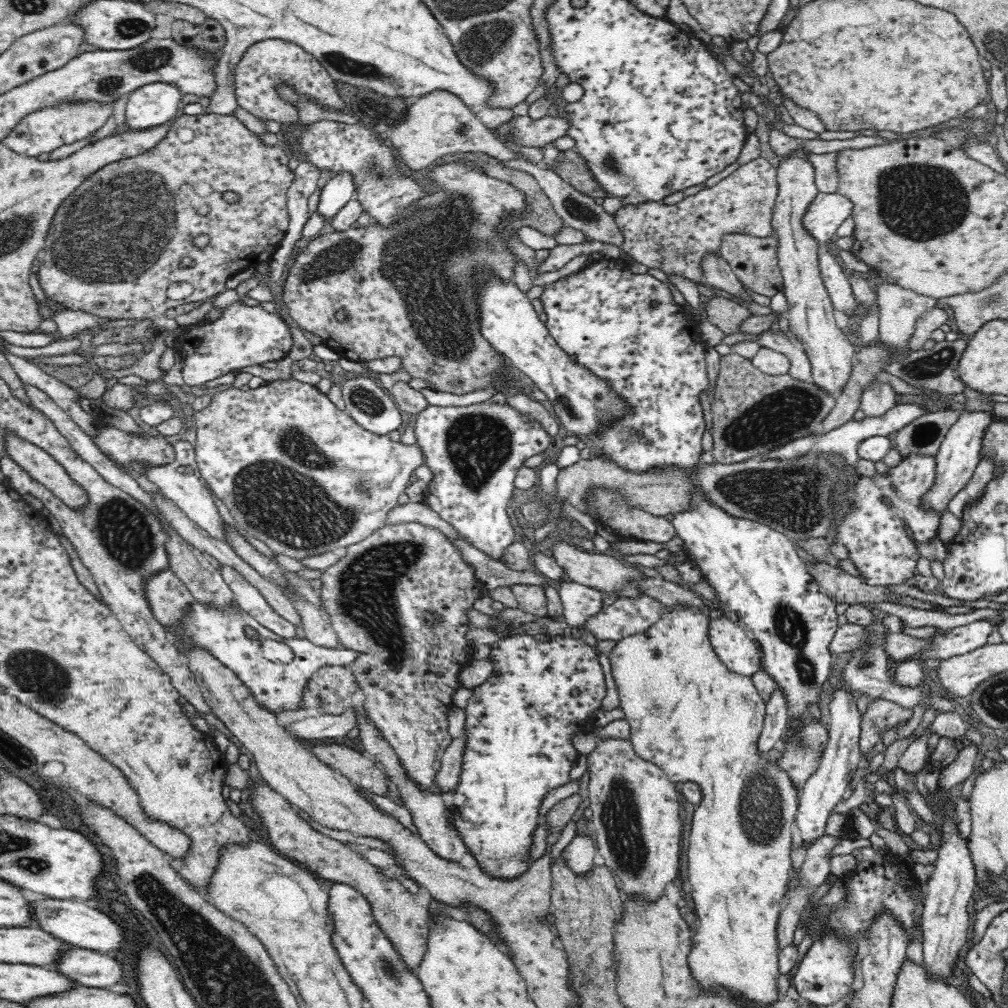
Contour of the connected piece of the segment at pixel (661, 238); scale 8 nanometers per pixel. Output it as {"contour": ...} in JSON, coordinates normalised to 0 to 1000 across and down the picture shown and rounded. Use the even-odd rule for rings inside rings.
{"contour":[[[753,156],[733,166],[710,185],[694,188],[672,202],[621,203],[608,213],[619,233],[616,248],[643,266],[653,266],[660,272],[676,272],[694,283],[700,280],[696,275],[694,256],[702,250],[713,252],[718,233],[730,231],[754,236],[768,233],[766,214],[771,191],[771,167]]]}

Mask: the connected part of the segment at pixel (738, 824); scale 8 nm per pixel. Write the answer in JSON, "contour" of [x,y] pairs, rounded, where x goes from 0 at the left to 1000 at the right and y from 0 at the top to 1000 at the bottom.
{"contour":[[[657,601],[655,603],[655,615],[649,617],[642,627],[635,629],[626,629],[610,637],[609,643],[605,645],[603,654],[605,655],[606,668],[609,675],[611,686],[613,686],[614,702],[620,708],[619,712],[625,719],[625,730],[628,743],[631,748],[641,755],[651,758],[668,777],[672,776],[689,776],[694,780],[697,793],[694,800],[688,805],[687,813],[687,821],[683,833],[683,873],[687,878],[687,891],[690,901],[691,913],[695,917],[688,925],[688,939],[685,943],[683,954],[688,970],[696,977],[701,978],[719,978],[725,982],[729,988],[735,986],[741,992],[751,992],[751,994],[768,994],[772,992],[770,983],[770,972],[774,967],[772,963],[772,936],[770,936],[770,917],[772,917],[772,907],[779,897],[784,873],[784,863],[786,863],[786,851],[784,844],[786,841],[786,815],[788,815],[791,807],[792,788],[795,782],[798,782],[799,776],[810,766],[815,754],[816,744],[822,731],[822,718],[815,717],[803,708],[794,712],[794,716],[787,716],[783,713],[782,722],[776,730],[778,742],[775,750],[770,755],[761,754],[761,750],[752,749],[753,730],[757,723],[760,695],[754,691],[749,679],[744,671],[730,670],[714,656],[710,646],[704,636],[704,620],[706,612],[704,608],[698,608],[696,601]]]}

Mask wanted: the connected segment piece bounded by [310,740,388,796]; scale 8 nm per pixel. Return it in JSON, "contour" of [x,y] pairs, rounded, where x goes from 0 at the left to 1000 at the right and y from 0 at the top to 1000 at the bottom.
{"contour":[[[308,734],[309,745],[316,751],[317,754],[320,754],[325,761],[329,761],[333,765],[336,765],[341,770],[344,770],[348,776],[354,780],[357,780],[360,784],[368,786],[369,788],[376,788],[381,790],[385,786],[385,777],[383,777],[383,768],[371,760],[371,756],[361,752],[359,746],[350,743],[341,738],[336,737],[327,737],[327,738],[315,738],[309,736]]]}

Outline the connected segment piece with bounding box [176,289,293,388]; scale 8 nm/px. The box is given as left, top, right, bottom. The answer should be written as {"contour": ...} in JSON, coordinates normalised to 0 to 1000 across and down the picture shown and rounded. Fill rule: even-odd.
{"contour":[[[224,288],[213,294],[212,304],[221,306],[218,315],[211,319],[202,317],[178,333],[175,343],[183,354],[180,373],[185,385],[198,383],[208,377],[233,369],[244,363],[262,361],[285,353],[291,342],[290,325],[274,311],[258,305],[238,302],[235,290]]]}

